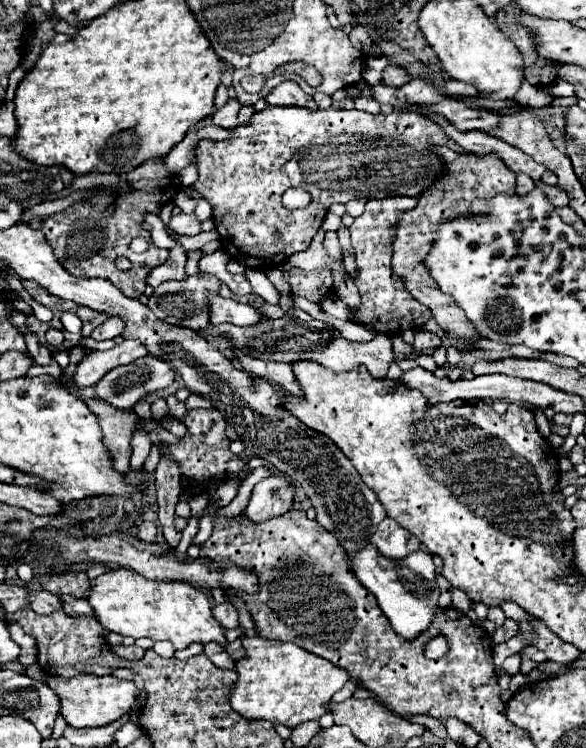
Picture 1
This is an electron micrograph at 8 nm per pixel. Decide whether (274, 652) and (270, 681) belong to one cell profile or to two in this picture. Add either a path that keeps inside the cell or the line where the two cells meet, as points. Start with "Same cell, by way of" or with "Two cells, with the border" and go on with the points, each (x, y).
Same cell, by way of (278, 667)

